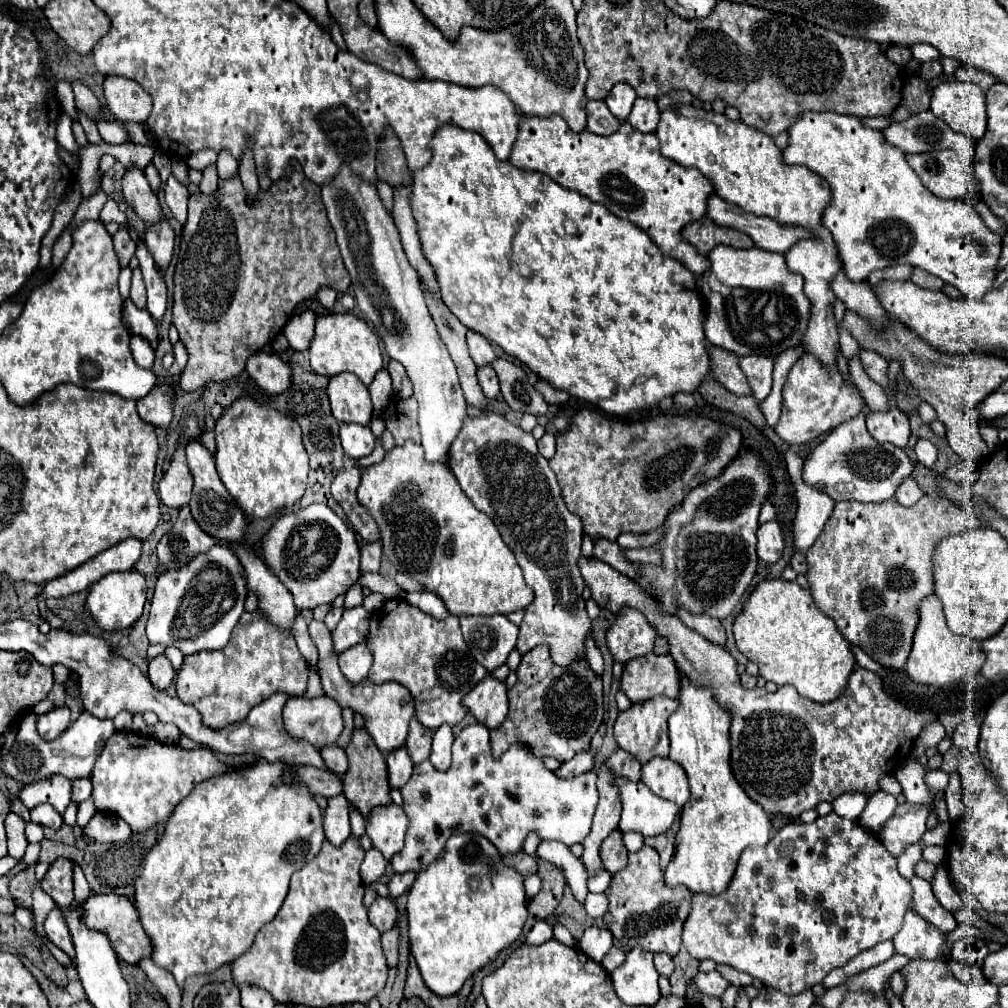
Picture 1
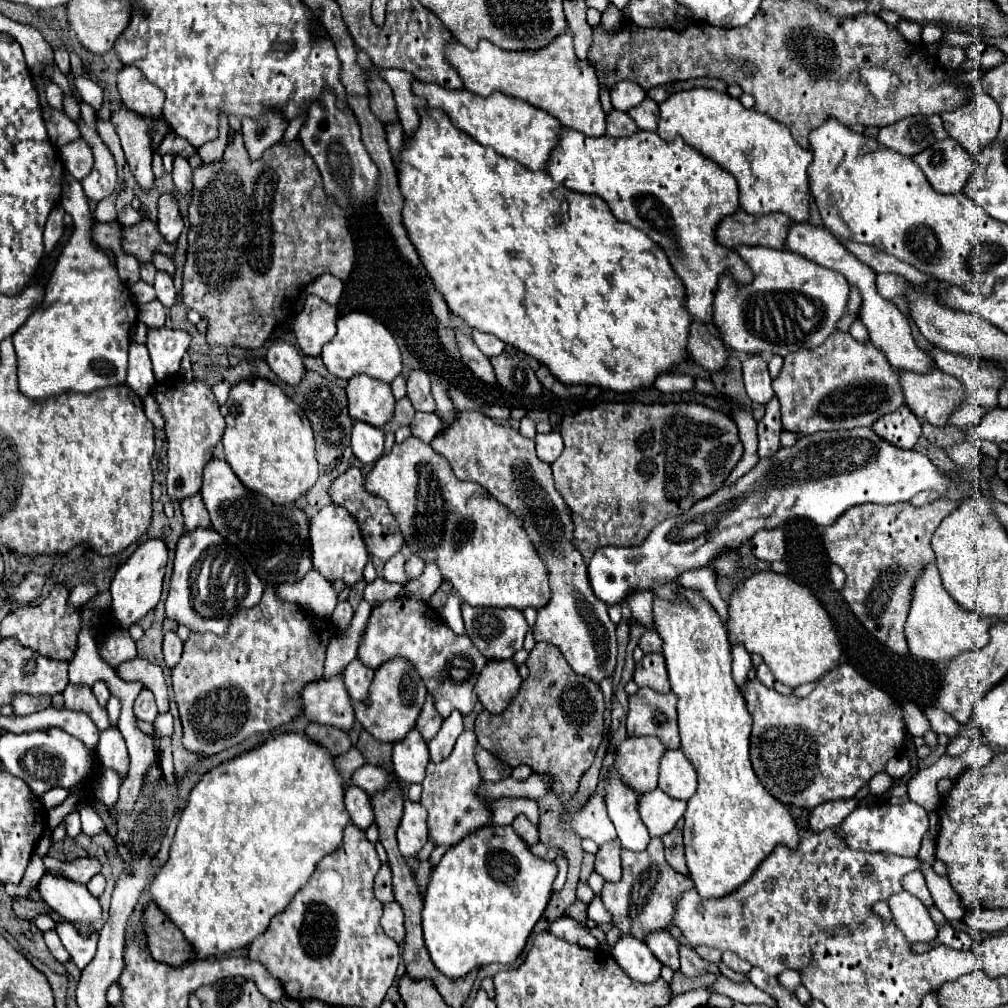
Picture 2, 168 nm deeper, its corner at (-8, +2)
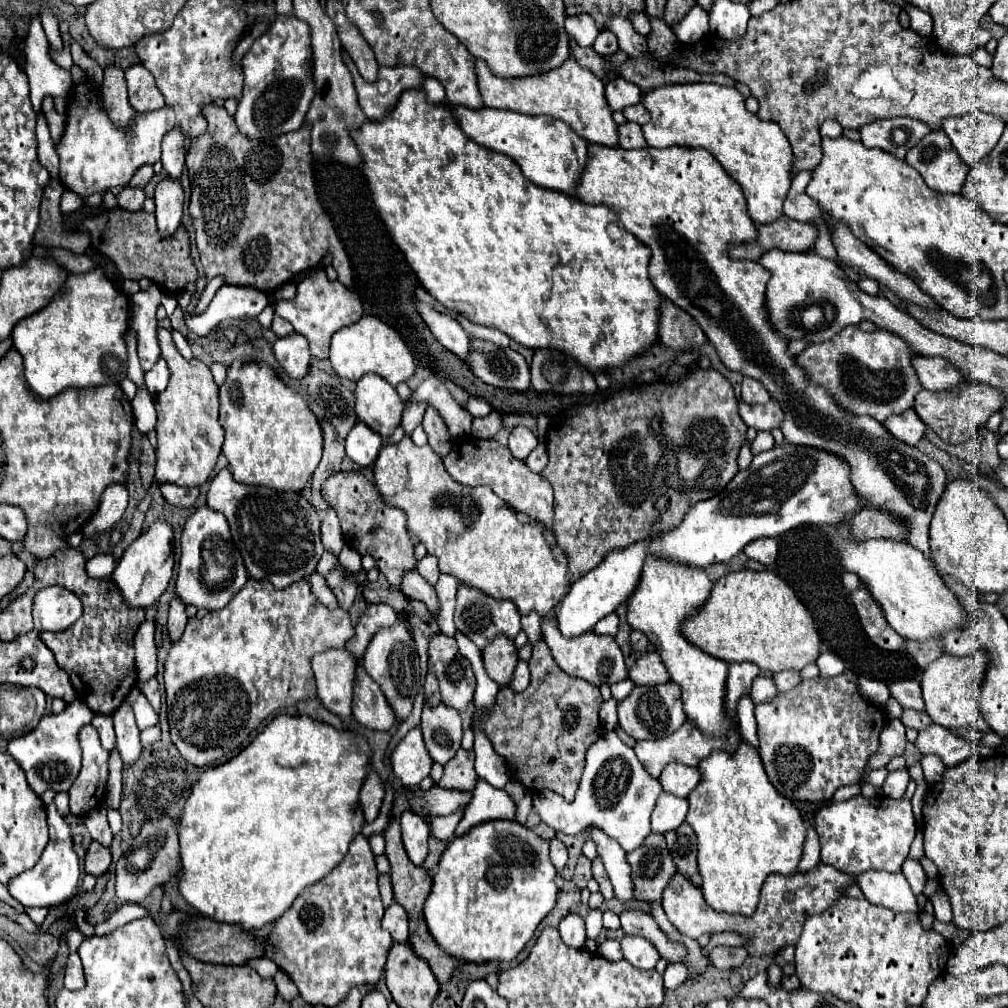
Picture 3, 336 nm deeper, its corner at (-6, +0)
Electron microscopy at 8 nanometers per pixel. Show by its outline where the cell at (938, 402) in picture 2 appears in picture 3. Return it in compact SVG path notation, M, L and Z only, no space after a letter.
M966 382L960 388L946 390L946 394L930 392L924 388L914 402L914 410L922 418L922 422L928 428L932 428L942 440L946 440L950 444L960 444L960 442L970 440L974 436L974 432L978 428L982 428L992 414L1000 412L1004 402L1006 402L1006 396L1000 390L986 386L982 382Z

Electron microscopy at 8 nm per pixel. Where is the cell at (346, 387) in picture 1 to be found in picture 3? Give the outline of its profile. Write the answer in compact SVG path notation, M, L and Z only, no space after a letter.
M366 374L358 380L356 388L356 416L382 438L390 438L394 428L400 424L404 400L396 388L390 386L378 374Z

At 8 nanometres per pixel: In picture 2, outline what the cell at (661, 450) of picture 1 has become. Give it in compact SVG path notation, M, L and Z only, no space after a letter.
M602 402L594 408L584 408L574 416L566 416L560 428L560 434L564 438L564 452L560 454L560 458L552 464L552 472L554 472L554 482L556 488L562 492L566 504L572 508L572 520L576 524L576 546L580 548L584 562L588 564L588 560L592 558L592 554L596 552L596 548L600 546L616 546L616 548L628 548L628 546L640 546L640 542L644 542L644 538L648 538L648 534L664 520L670 516L680 516L686 510L690 510L698 500L714 494L722 482L730 476L732 468L740 462L742 454L744 454L744 446L738 438L738 428L734 424L734 420L730 420L726 414L710 410L702 404L640 404L640 402Z

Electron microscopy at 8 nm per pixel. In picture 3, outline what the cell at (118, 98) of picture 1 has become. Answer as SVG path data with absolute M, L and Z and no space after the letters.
M134 64L126 70L126 82L130 106L136 112L160 110L164 106L164 98L154 82L154 76L142 64Z

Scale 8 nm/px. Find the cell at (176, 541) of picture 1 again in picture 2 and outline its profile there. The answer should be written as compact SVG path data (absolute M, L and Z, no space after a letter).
M200 494L190 496L188 500L184 500L180 504L180 508L182 508L182 516L184 516L184 532L186 534L196 530L196 528L212 528L210 520L208 520L210 516L204 508L204 502L202 502Z

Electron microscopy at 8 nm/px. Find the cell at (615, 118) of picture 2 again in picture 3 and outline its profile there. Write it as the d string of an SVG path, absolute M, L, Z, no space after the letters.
M626 122L620 126L620 146L622 148L646 148L648 142L642 134L642 128L634 122Z

